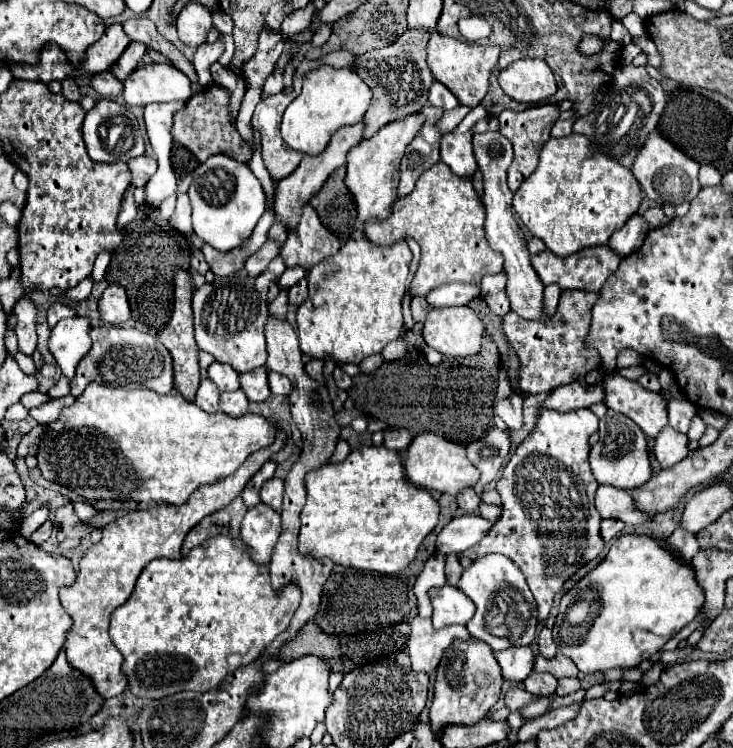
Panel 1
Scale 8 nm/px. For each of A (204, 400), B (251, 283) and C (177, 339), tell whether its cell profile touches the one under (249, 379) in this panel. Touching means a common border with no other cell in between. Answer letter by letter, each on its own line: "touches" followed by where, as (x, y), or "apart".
A: apart
B: touches (252, 370)
C: apart

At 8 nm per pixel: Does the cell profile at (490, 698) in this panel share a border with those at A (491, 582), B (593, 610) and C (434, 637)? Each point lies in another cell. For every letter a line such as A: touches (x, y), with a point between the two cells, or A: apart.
A: touches (483, 641)
B: apart
C: touches (448, 647)

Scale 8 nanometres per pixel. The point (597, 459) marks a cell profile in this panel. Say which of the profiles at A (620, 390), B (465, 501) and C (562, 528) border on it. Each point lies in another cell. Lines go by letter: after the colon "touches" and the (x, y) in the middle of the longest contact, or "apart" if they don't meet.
A: touches (632, 420)
B: apart
C: touches (590, 467)

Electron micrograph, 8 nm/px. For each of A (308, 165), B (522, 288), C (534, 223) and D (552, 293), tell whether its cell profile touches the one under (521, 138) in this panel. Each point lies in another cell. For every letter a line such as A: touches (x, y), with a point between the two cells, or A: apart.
A: apart
B: touches (510, 163)
C: touches (535, 168)
D: apart

